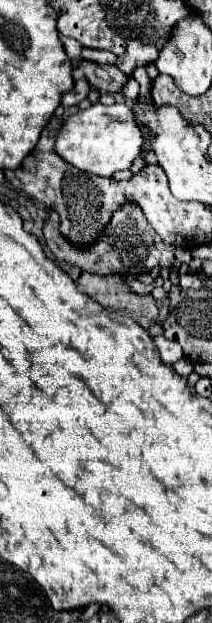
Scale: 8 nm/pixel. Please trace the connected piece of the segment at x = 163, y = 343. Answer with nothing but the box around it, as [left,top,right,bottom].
[154,336,184,364]

